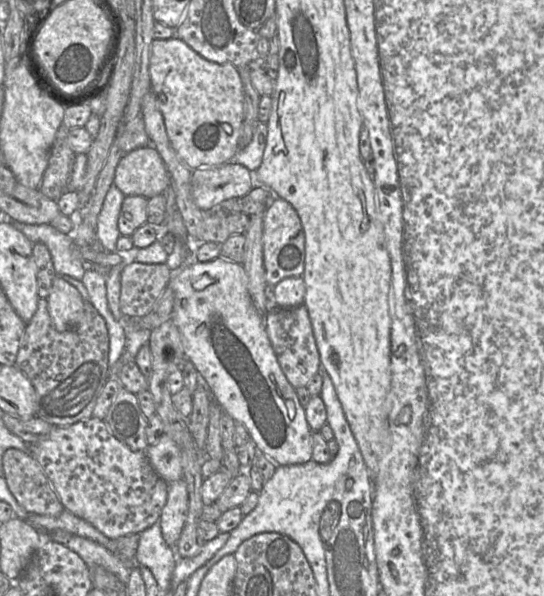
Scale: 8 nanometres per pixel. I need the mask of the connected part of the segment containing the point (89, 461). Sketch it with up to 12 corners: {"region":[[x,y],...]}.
{"region":[[104,420],[30,452],[65,510],[109,539],[160,519],[169,483]]}

